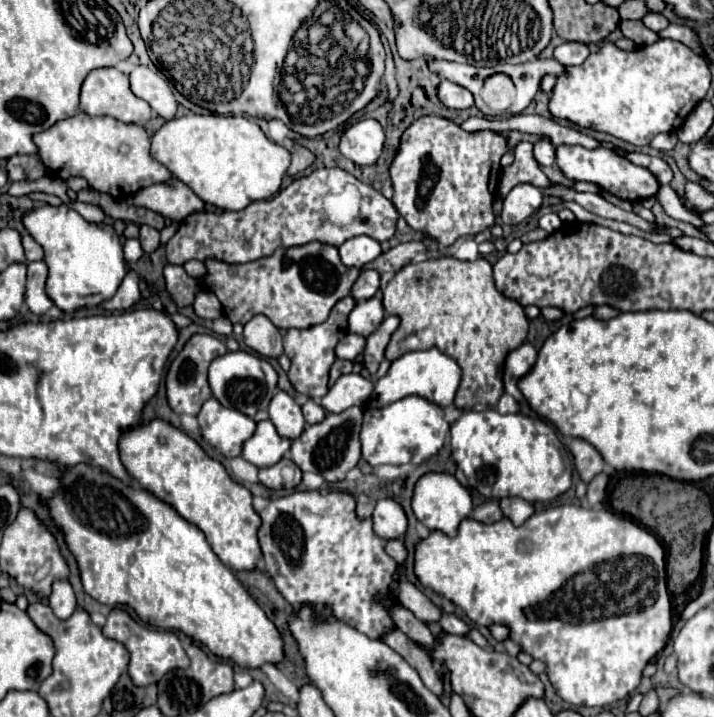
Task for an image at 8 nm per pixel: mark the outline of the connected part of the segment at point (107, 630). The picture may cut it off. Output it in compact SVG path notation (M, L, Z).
M112 609L106 617L106 625L102 633L108 639L114 639L122 643L128 653L130 653L130 665L128 665L128 675L136 687L146 687L150 683L158 683L168 671L172 669L186 669L190 665L188 655L182 649L180 639L172 631L158 631L158 629L148 629L140 623L136 623L124 609Z

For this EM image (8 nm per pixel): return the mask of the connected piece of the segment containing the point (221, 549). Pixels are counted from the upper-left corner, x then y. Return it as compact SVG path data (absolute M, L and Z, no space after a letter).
M162 419L128 429L120 439L120 455L128 475L160 501L176 509L180 517L204 531L214 553L234 571L254 571L262 559L258 543L260 515L252 507L252 493L234 483L220 461L210 459L202 447L180 429Z

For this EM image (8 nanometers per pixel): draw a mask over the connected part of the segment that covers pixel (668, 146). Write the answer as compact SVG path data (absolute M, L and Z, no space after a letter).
M658 133L658 135L650 141L650 147L652 147L652 149L658 149L658 151L672 151L676 143L678 143L676 133Z

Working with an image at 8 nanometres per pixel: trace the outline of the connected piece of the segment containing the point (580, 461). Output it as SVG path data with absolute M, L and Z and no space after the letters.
M572 439L570 451L574 455L574 465L576 465L584 483L590 483L592 477L604 469L602 455L598 455L596 447L586 443L584 439Z

